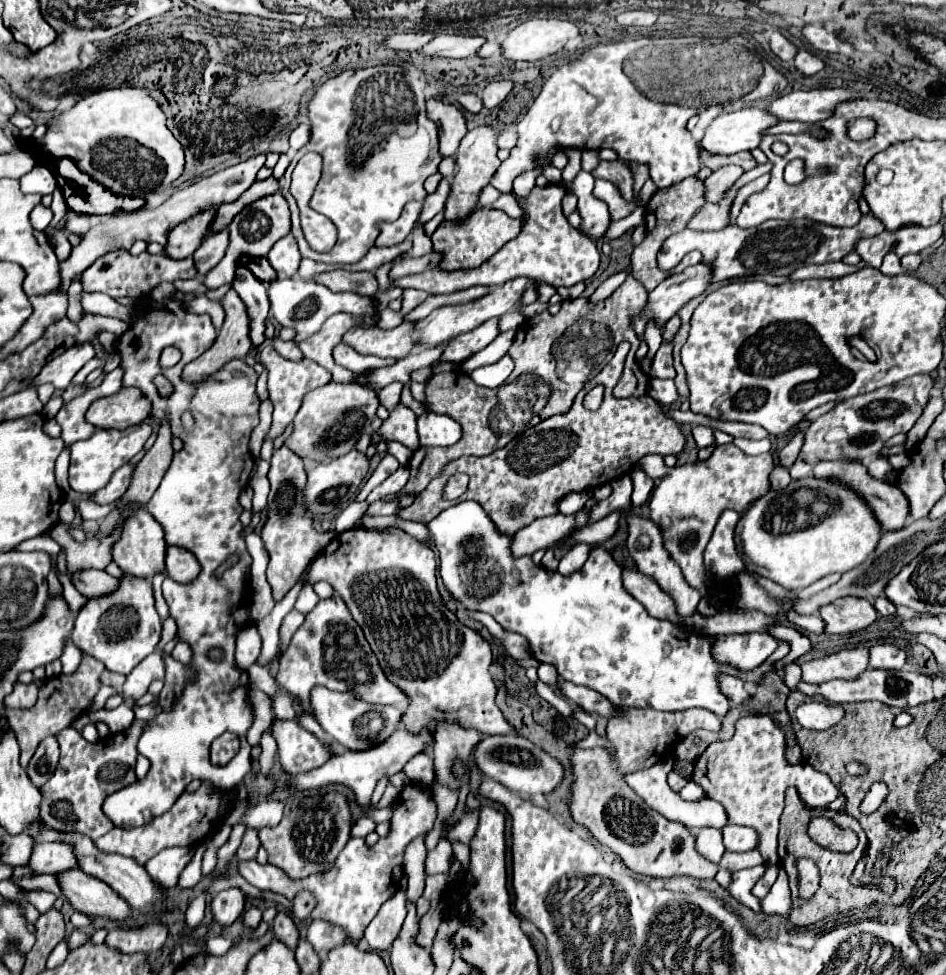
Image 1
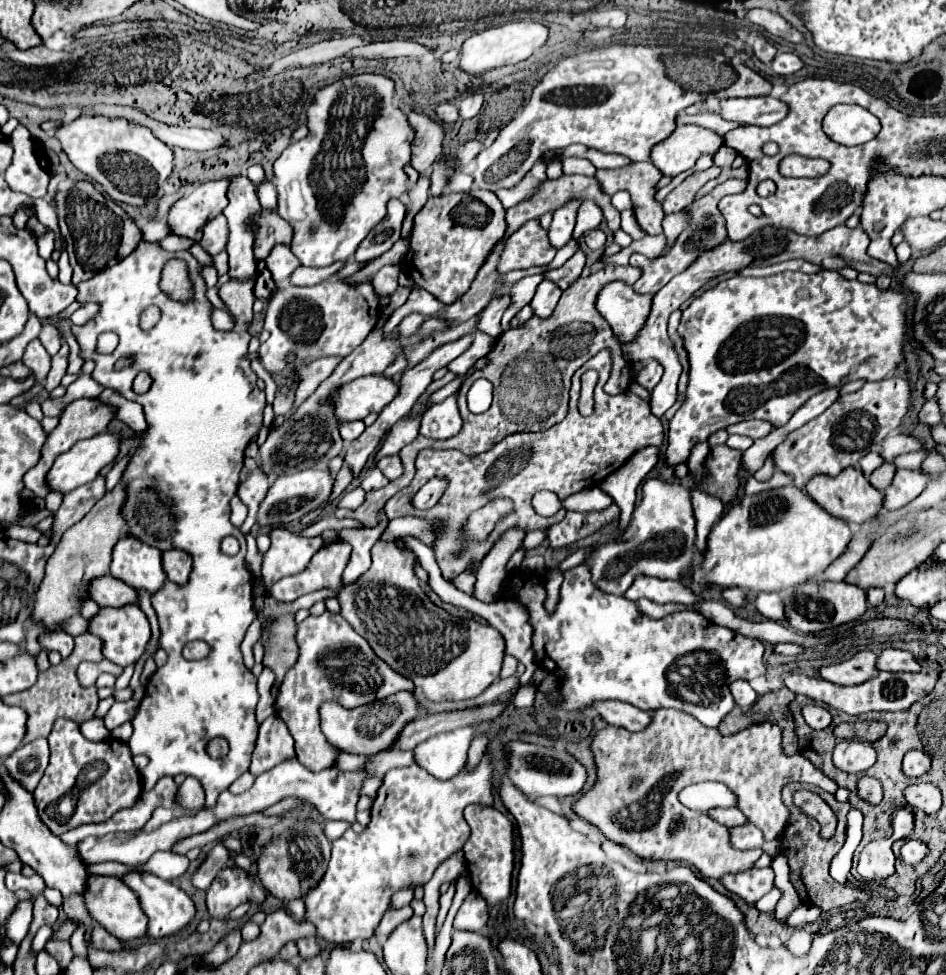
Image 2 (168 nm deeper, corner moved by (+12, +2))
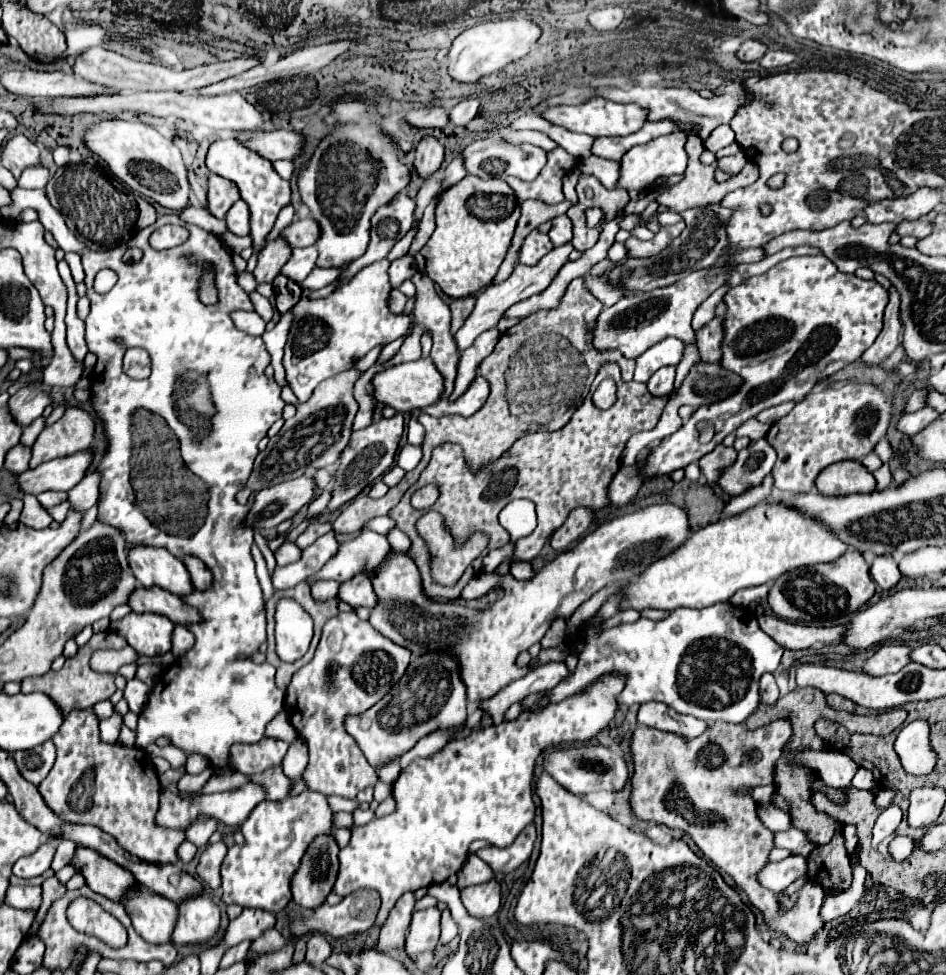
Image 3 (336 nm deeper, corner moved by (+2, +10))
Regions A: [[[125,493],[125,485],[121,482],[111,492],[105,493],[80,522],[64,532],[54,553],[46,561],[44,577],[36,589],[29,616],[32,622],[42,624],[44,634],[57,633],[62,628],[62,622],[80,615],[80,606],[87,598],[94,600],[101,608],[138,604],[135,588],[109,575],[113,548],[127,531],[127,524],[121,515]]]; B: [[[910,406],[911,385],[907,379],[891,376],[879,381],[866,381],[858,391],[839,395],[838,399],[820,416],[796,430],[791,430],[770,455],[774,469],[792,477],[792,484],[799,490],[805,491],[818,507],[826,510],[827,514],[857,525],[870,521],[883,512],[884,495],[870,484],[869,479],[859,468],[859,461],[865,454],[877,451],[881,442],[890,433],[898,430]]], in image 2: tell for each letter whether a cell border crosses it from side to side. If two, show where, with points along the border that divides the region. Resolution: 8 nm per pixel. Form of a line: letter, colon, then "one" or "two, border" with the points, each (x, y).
A: two, border (108, 575), (96, 577), (90, 583), (88, 594), (91, 598)
B: two, border (858, 468), (856, 466), (848, 466), (835, 475), (818, 474), (805, 486), (805, 490)

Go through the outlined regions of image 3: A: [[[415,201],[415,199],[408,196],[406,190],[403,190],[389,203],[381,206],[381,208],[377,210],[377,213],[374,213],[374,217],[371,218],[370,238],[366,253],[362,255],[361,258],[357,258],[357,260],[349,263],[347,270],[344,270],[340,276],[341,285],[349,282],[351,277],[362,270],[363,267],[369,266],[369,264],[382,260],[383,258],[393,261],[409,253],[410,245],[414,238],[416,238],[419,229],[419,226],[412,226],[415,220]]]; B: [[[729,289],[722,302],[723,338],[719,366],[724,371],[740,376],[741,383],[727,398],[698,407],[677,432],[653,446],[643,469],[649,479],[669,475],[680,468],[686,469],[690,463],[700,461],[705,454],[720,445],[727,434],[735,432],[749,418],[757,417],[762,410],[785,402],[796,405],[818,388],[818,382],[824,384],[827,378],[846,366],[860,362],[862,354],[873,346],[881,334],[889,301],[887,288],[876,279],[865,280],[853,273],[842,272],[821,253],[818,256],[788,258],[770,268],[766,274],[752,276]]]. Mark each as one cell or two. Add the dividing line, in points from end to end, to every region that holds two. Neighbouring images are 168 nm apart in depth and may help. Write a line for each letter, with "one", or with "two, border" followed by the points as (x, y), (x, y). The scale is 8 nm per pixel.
A: two, border (411, 225), (389, 250), (386, 254), (387, 257)
B: one

